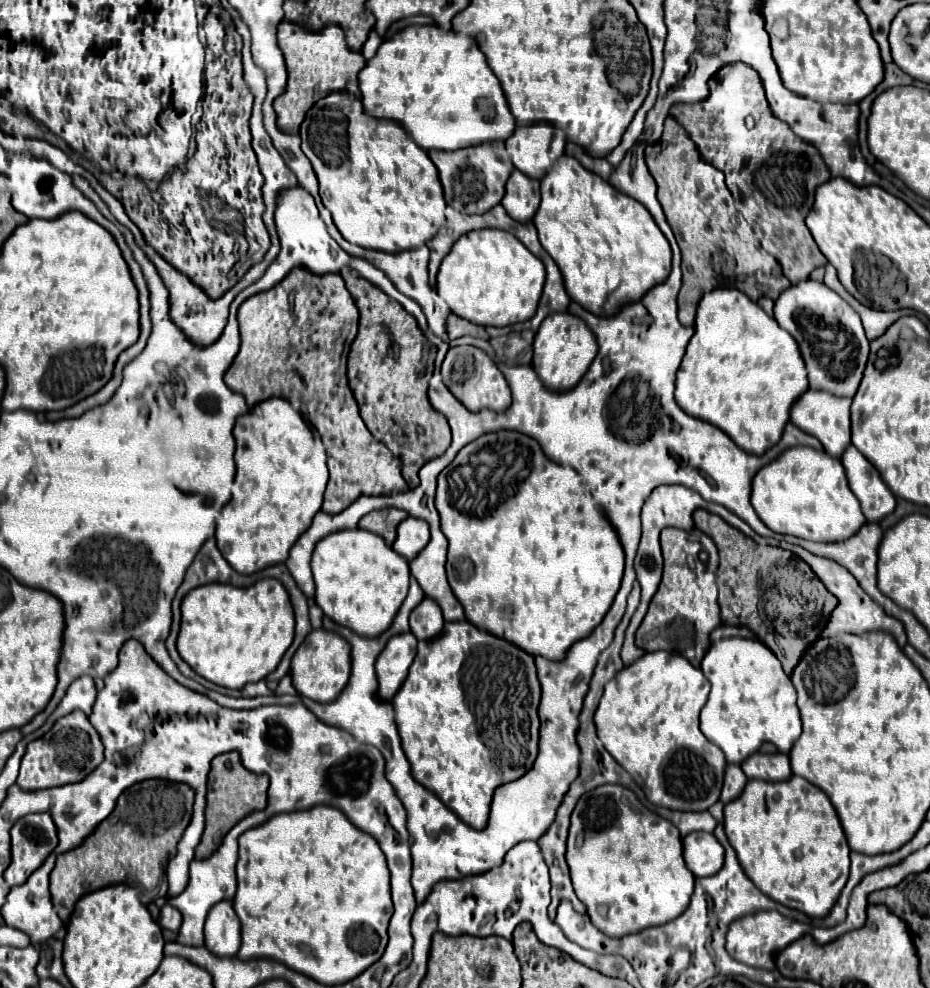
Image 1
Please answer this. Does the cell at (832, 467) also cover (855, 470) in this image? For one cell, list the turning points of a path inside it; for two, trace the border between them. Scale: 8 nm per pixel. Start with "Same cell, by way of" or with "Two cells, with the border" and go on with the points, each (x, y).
Two cells, with the border (840, 459), (842, 466), (845, 468), (850, 490), (858, 498), (862, 514), (864, 514), (867, 521)

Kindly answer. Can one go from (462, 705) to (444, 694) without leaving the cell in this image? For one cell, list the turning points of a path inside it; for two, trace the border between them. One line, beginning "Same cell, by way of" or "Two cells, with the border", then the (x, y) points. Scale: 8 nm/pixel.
Same cell, by way of (453, 702)

